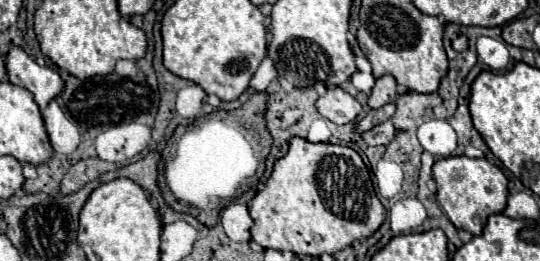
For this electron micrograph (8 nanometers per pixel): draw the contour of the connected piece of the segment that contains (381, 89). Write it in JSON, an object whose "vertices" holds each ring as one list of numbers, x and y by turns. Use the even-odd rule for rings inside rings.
{"vertices":[[384,75,384,77,378,77,374,87,372,87,372,93,370,93,370,101,368,105,372,109,378,109,386,103,392,103,396,101,396,79,392,75]]}

